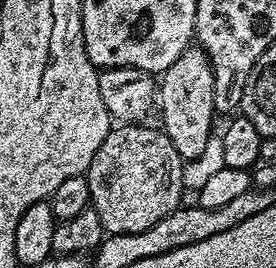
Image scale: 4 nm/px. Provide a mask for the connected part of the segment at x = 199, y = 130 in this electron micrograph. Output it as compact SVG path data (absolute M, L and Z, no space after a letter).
M189 45L188 49L182 52L182 56L178 56L178 60L174 60L174 64L170 64L170 68L163 71L158 82L158 110L159 106L161 122L159 125L170 140L170 144L178 148L178 156L185 160L202 156L206 144L214 137L212 118L215 119L217 113L214 108L214 72L206 52L201 50L199 45Z

